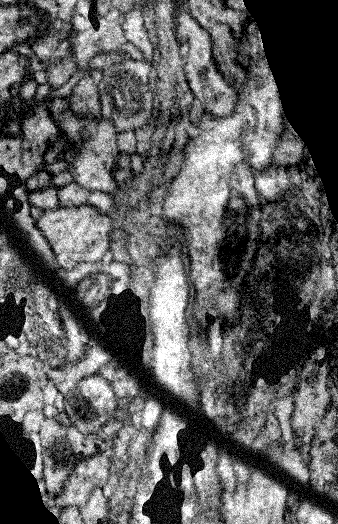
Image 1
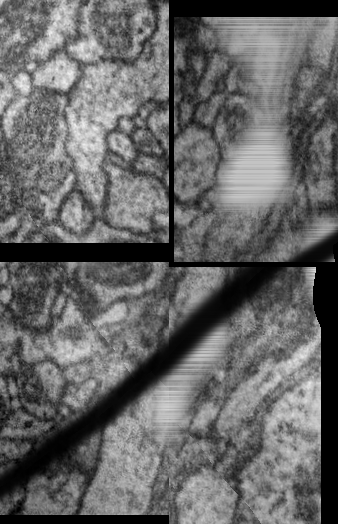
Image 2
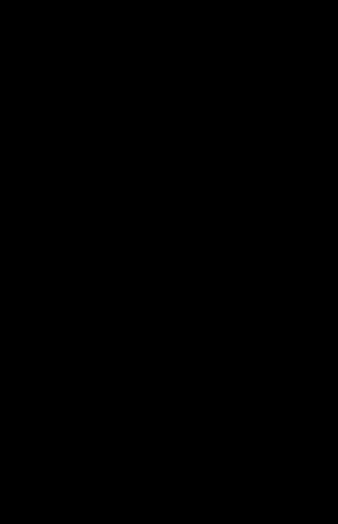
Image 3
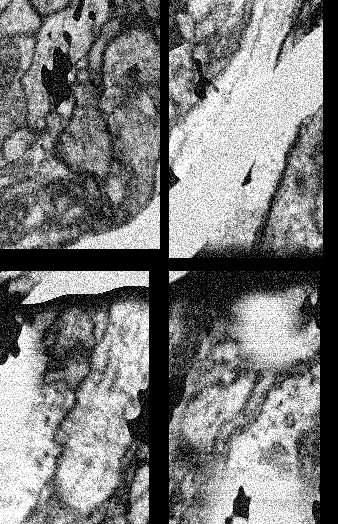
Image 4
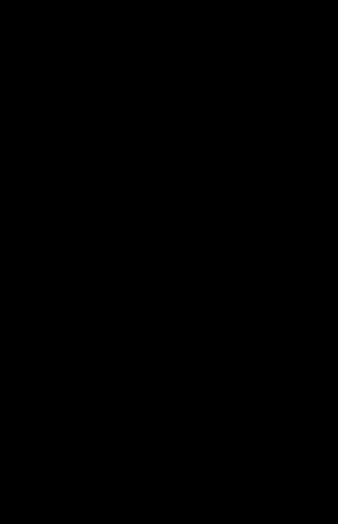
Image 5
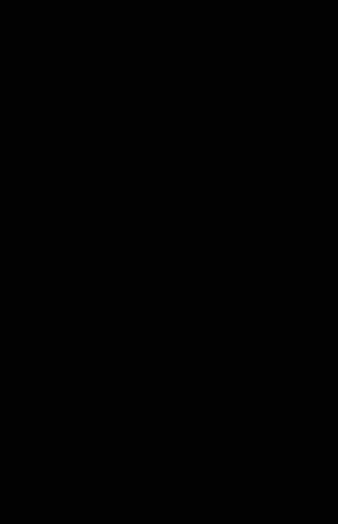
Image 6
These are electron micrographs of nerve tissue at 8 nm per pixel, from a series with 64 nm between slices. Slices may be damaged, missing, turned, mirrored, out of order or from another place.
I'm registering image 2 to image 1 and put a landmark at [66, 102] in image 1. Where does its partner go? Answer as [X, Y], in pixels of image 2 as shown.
[190, 110]

